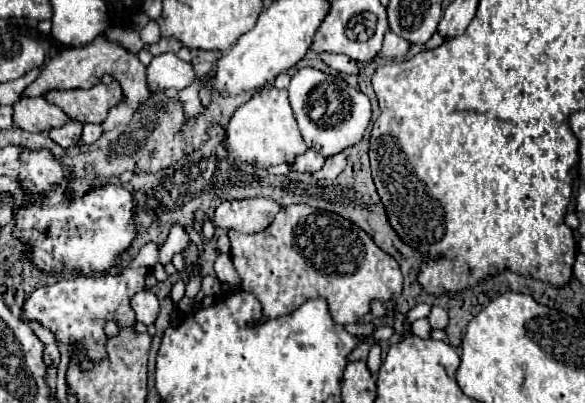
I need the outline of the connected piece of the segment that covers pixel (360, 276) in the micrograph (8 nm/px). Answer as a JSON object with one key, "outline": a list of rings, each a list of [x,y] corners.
{"outline":[[[293,204],[281,208],[275,220],[261,232],[243,234],[229,230],[227,236],[231,240],[231,260],[241,278],[241,288],[253,294],[263,306],[263,316],[259,322],[285,316],[315,296],[327,302],[329,314],[337,324],[359,322],[371,312],[373,300],[391,302],[397,300],[403,292],[403,274],[397,260],[383,252],[357,224],[333,212],[317,210],[307,204]]]}

